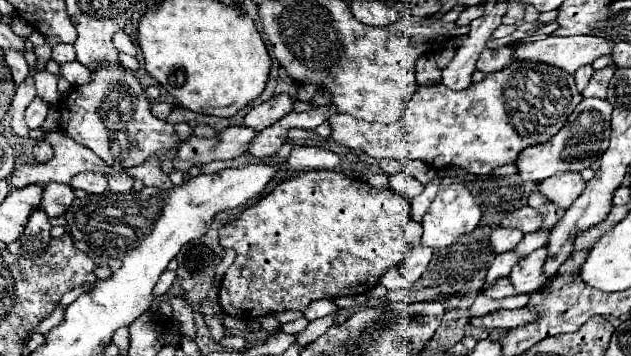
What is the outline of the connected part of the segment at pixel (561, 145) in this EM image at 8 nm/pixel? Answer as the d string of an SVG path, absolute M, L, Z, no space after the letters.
M583 98L577 108L569 114L567 124L545 144L535 144L525 148L519 154L517 168L523 180L541 182L547 176L553 176L553 172L579 172L583 168L589 168L595 158L599 158L605 148L609 146L609 134L611 134L611 104L609 100L601 98Z

